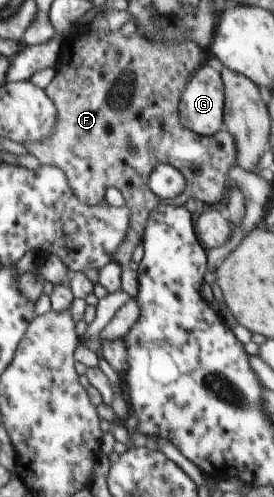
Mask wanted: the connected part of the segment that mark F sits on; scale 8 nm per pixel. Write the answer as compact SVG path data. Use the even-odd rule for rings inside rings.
M90 29L86 32L88 32L88 35L84 35L86 39L98 39L108 43L116 59L104 61L104 79L102 79L102 69L96 67L92 69L92 63L84 65L84 61L66 61L67 41L64 39L61 43L61 58L56 65L56 75L44 89L57 109L54 133L50 138L44 138L42 141L26 142L25 148L42 164L52 164L63 169L73 192L85 204L95 206L104 203L103 198L108 187L116 187L123 192L127 208L131 211L131 223L125 240L113 256L113 261L126 268L134 248L141 243L146 222L158 204L171 203L173 206L183 206L188 199L196 199L213 207L219 207L224 191L231 186L229 170L232 165L237 164L237 147L235 137L228 129L220 129L214 135L203 137L184 127L180 121L179 103L182 92L190 77L204 63L204 51L197 43L150 41L138 31L129 37L125 37L120 30L106 35L94 35ZM163 163L172 163L176 167L182 165L184 167L182 175L186 178L186 189L183 193L167 201L158 197L148 185L151 171L158 164Z

